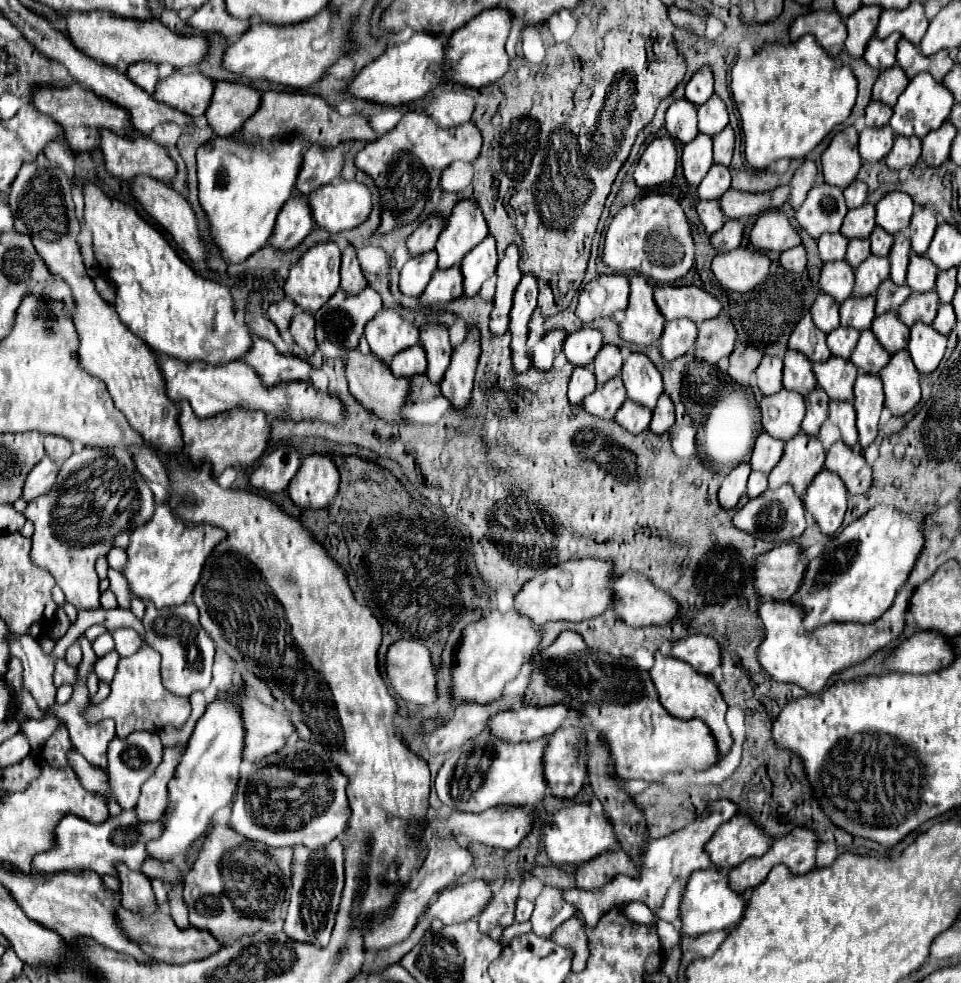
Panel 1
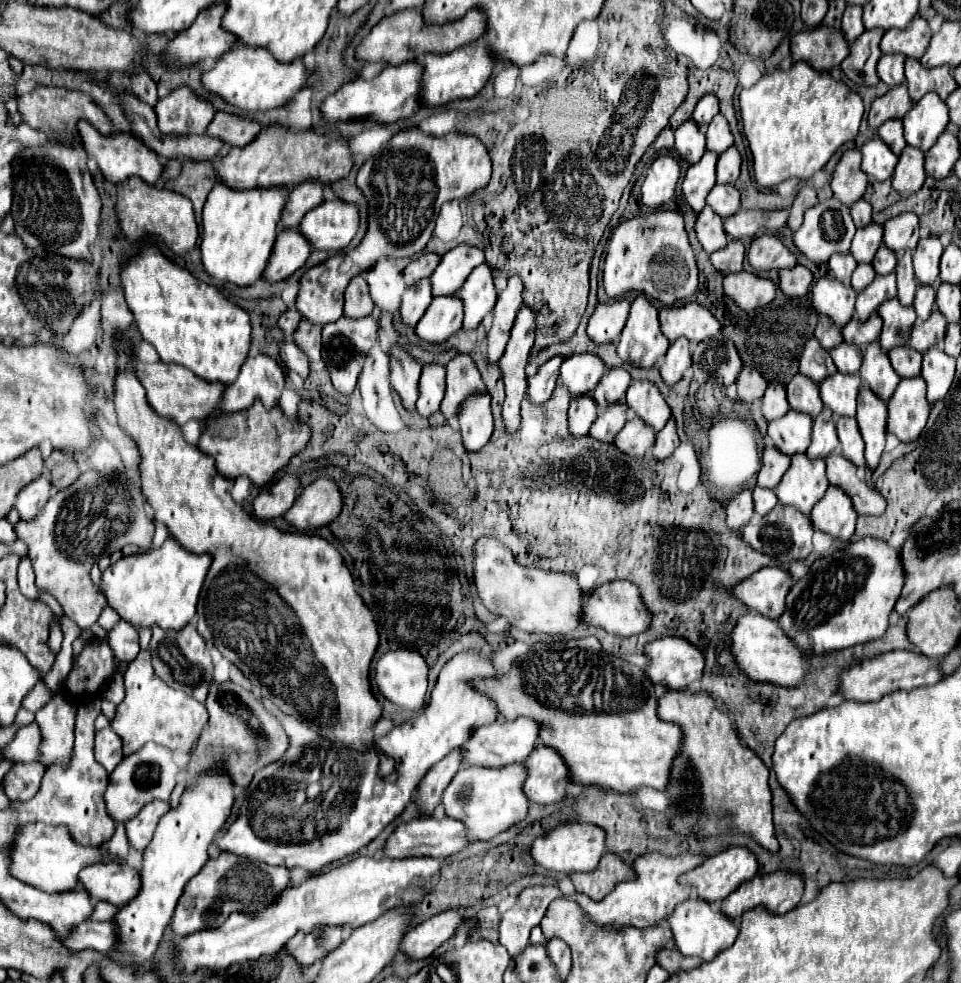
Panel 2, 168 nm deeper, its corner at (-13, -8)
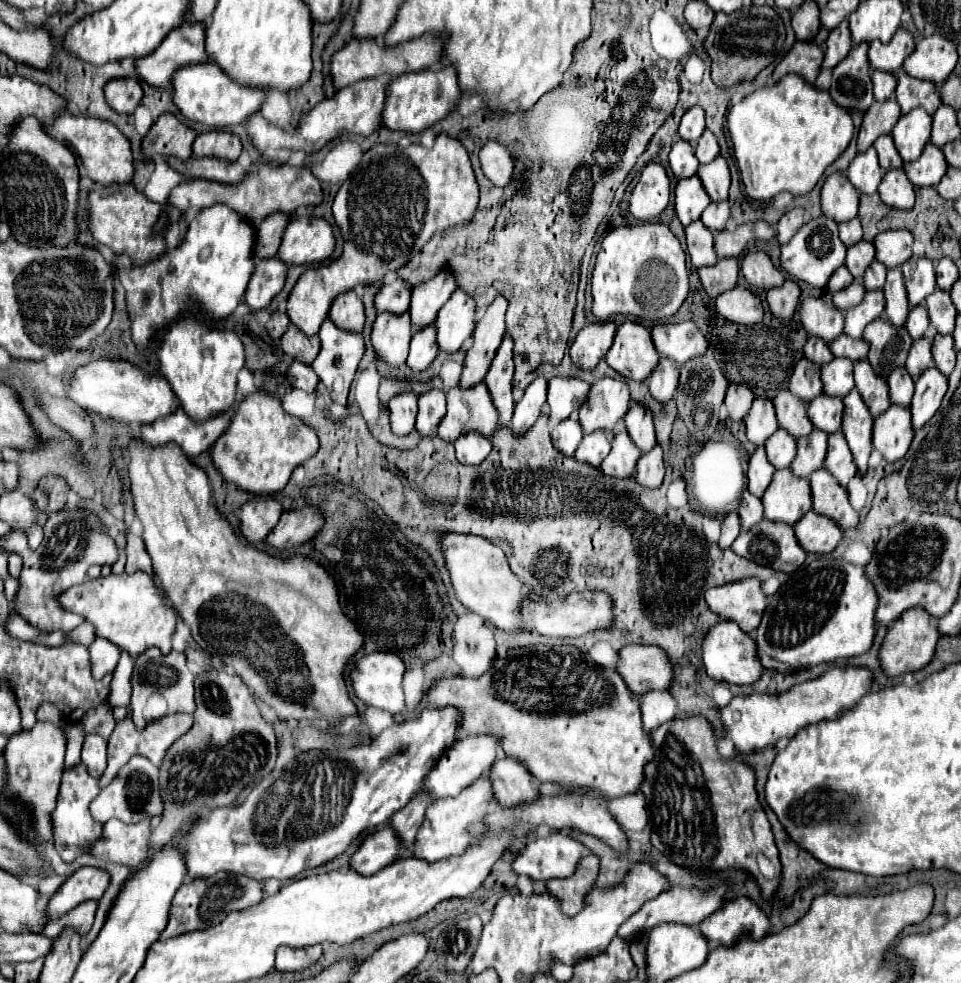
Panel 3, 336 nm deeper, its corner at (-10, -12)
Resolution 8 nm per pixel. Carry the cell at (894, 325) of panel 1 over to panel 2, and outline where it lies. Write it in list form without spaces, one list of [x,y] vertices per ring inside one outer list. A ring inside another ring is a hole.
[[[902,347],[902,349],[892,349],[888,353],[890,363],[894,367],[894,371],[902,377],[902,379],[910,379],[910,377],[918,377],[920,375],[920,363],[922,363],[922,355],[910,347]]]

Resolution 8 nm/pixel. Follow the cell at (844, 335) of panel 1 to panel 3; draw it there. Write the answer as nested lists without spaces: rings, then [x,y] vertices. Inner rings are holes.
[[[835,357],[831,363],[821,365],[823,391],[827,391],[827,395],[845,397],[855,387],[851,369],[853,369],[853,361],[847,361],[847,357]]]

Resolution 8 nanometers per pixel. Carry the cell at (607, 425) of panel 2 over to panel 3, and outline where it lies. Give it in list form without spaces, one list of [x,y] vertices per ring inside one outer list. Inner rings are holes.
[[[597,429],[595,433],[589,433],[583,437],[583,441],[575,451],[575,459],[587,461],[593,467],[599,467],[601,461],[609,455],[609,449],[611,449],[609,433],[605,429]]]

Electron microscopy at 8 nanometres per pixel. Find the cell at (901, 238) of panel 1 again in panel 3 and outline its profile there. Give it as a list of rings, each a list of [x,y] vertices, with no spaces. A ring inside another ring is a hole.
[[[899,267],[887,271],[887,283],[883,287],[885,291],[885,313],[883,317],[889,319],[893,325],[903,325],[909,313],[909,299],[905,289],[903,271]]]

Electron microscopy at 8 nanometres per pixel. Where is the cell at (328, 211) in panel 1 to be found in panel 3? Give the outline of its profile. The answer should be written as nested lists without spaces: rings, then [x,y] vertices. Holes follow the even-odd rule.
[[[295,217],[285,233],[277,257],[285,263],[319,263],[333,255],[335,235],[333,227],[323,217]]]

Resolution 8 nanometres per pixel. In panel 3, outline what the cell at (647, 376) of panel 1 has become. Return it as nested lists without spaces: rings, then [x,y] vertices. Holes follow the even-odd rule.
[[[631,403],[629,411],[625,415],[625,423],[627,423],[627,431],[629,431],[631,439],[635,441],[635,445],[639,445],[639,449],[643,453],[651,451],[657,445],[653,415],[643,405]]]

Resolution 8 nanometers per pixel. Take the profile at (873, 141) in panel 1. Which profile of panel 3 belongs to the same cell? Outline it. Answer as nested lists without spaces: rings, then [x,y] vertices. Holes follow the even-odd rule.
[[[867,149],[863,153],[857,153],[857,157],[851,161],[847,169],[847,177],[853,183],[853,187],[859,193],[875,193],[885,171],[879,165],[879,157],[875,149]]]

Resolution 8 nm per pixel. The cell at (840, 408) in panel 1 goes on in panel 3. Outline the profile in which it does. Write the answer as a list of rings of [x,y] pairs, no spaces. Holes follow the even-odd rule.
[[[841,431],[829,433],[829,451],[827,451],[825,467],[837,477],[837,481],[843,487],[847,487],[849,479],[857,475],[857,467],[851,457],[851,449],[849,449],[847,441],[843,439]]]

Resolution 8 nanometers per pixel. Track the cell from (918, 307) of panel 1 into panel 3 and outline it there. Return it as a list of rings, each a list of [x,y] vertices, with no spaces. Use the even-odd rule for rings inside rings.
[[[921,337],[921,339],[913,341],[911,351],[909,351],[909,357],[907,357],[907,363],[905,363],[905,369],[909,371],[909,375],[913,379],[917,379],[927,367],[933,365],[931,345],[933,345],[933,339],[931,337]]]

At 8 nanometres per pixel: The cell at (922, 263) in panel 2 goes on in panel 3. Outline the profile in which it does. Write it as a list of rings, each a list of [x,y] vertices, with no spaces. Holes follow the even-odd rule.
[[[911,257],[903,263],[903,275],[907,285],[909,307],[915,307],[925,301],[929,293],[935,291],[935,265],[927,257]]]

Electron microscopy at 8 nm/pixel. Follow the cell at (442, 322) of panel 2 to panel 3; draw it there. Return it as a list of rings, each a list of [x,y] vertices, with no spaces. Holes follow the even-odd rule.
[[[431,323],[431,325],[421,327],[419,333],[413,333],[407,365],[413,371],[423,371],[437,357],[437,353],[439,353],[437,327],[435,327],[435,323]]]

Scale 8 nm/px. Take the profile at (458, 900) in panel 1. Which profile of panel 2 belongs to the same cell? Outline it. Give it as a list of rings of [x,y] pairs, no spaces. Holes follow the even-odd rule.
[[[448,909],[440,915],[434,915],[432,919],[410,927],[406,931],[406,937],[402,937],[402,953],[410,959],[426,959],[436,951],[446,939],[450,939],[456,931],[456,927],[462,923],[462,915],[458,909]]]

